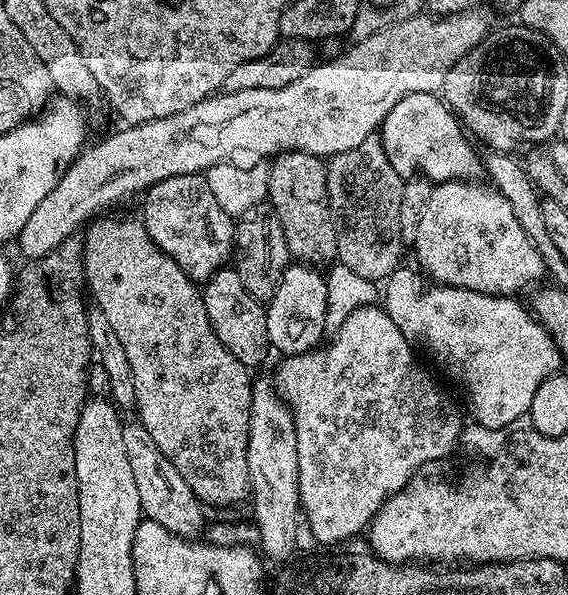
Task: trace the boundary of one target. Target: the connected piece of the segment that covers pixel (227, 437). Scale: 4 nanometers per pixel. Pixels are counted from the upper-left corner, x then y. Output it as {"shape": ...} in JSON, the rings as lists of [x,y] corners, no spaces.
{"shape":[[[102,216],[91,221],[84,230],[82,266],[86,270],[85,289],[88,291],[89,297],[90,294],[94,297],[94,302],[98,305],[95,306],[97,313],[102,314],[104,320],[108,320],[108,324],[112,324],[112,332],[116,332],[116,336],[120,339],[120,345],[124,348],[124,356],[128,356],[128,364],[132,364],[132,380],[134,381],[132,401],[138,405],[136,416],[144,424],[144,428],[148,428],[148,436],[152,436],[152,440],[156,440],[160,452],[164,452],[164,456],[168,456],[168,460],[172,460],[176,472],[180,472],[180,476],[184,476],[184,480],[188,480],[188,488],[192,488],[194,495],[207,507],[234,506],[237,502],[244,501],[245,498],[247,501],[251,497],[248,448],[246,447],[250,405],[254,391],[254,382],[252,377],[250,378],[251,371],[240,360],[236,360],[236,357],[232,356],[232,352],[220,342],[219,336],[214,334],[212,324],[209,323],[208,312],[205,311],[205,300],[199,283],[190,279],[184,272],[184,268],[180,268],[180,264],[176,264],[176,260],[172,260],[172,256],[168,256],[156,245],[152,236],[148,236],[148,232],[142,227],[141,221],[134,219],[133,222],[130,218],[106,217]]]}

